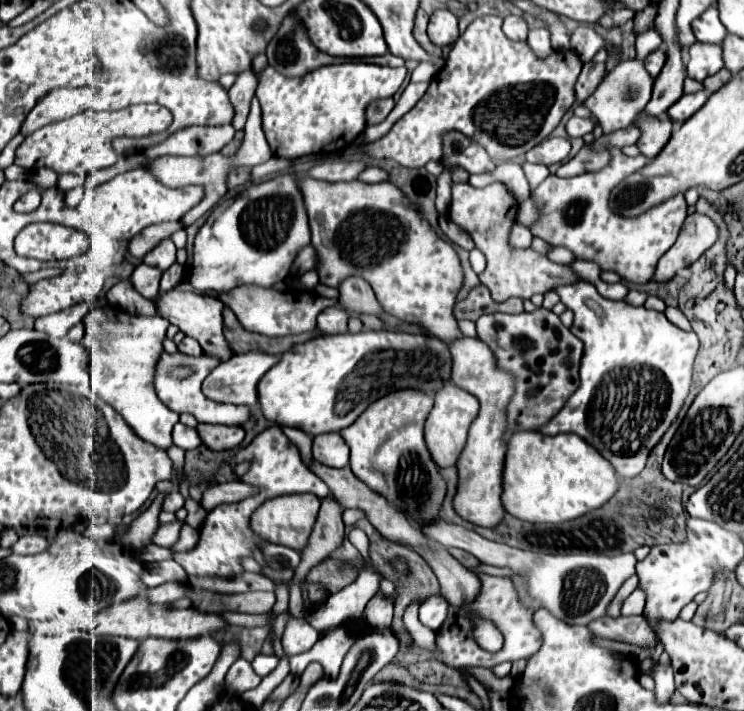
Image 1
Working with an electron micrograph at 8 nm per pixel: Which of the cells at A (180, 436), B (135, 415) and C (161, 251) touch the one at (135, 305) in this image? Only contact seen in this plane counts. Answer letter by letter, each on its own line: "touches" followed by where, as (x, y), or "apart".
A: apart
B: touches (131, 313)
C: apart

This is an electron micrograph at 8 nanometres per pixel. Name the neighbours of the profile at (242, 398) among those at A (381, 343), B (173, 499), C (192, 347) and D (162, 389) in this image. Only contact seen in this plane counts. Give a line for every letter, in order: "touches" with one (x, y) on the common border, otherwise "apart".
A: touches (264, 376)
B: apart
C: apart
D: touches (219, 401)

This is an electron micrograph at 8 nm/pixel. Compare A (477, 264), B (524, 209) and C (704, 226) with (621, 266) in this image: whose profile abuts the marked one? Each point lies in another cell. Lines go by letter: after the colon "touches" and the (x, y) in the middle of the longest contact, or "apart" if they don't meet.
A: apart
B: touches (533, 208)
C: touches (669, 247)

